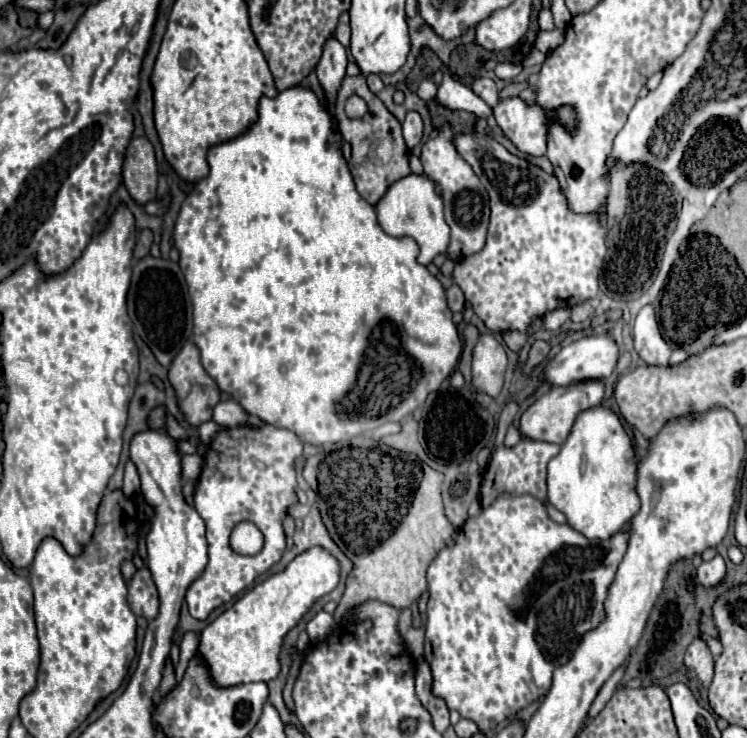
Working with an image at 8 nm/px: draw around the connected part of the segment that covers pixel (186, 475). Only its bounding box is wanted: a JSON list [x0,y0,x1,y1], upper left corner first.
[182,454,202,480]

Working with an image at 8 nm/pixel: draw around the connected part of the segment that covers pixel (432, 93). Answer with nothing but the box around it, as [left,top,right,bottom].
[416,80,436,100]

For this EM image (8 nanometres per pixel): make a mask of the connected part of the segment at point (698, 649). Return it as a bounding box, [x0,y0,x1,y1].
[684,640,714,688]

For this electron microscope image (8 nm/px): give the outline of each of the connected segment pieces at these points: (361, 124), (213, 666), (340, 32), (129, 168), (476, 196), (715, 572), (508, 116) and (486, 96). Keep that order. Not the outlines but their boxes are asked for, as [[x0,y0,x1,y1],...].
[[336,76,410,204],[196,548,340,688],[336,12,350,48],[124,138,158,206],[420,126,490,262],[696,554,726,588],[494,96,578,156],[472,78,498,106]]

